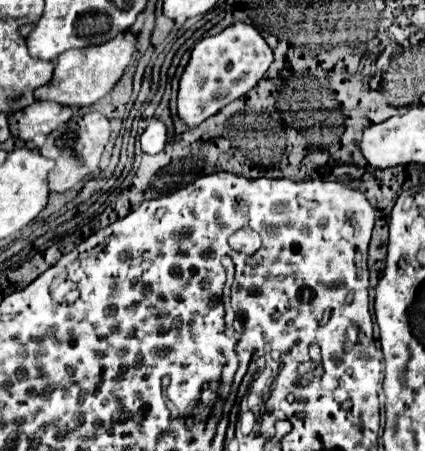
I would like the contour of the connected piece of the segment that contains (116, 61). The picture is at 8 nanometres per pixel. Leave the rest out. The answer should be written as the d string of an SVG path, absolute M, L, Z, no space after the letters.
M119 32L111 42L95 46L95 48L83 48L83 50L71 50L63 52L55 64L55 72L49 84L37 88L33 92L35 102L55 102L69 108L87 108L99 98L103 98L115 82L121 78L123 70L131 62L131 54L135 50L135 36L127 32Z

